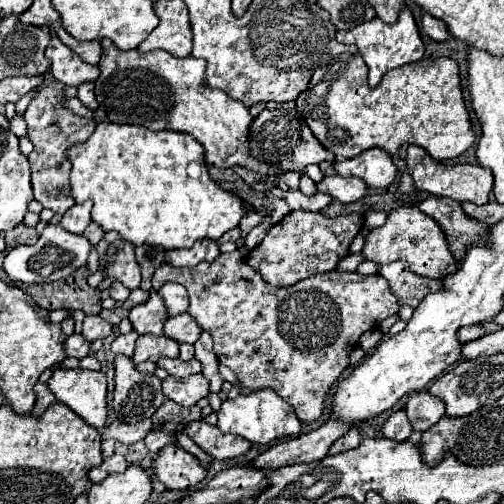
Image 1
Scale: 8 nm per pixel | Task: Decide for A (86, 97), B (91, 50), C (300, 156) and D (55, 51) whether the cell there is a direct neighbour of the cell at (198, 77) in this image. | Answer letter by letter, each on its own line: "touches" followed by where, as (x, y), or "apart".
A: touches (95, 95)
B: touches (101, 53)
C: touches (255, 157)
D: touches (99, 73)

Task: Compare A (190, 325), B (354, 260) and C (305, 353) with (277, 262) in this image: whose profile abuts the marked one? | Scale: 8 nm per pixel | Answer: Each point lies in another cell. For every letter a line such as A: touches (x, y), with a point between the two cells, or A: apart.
A: apart
B: touches (340, 260)
C: touches (283, 286)

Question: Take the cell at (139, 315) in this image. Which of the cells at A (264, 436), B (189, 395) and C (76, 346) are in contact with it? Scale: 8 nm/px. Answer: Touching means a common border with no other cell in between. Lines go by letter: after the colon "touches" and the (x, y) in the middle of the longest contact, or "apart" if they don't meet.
A: apart
B: apart
C: apart

